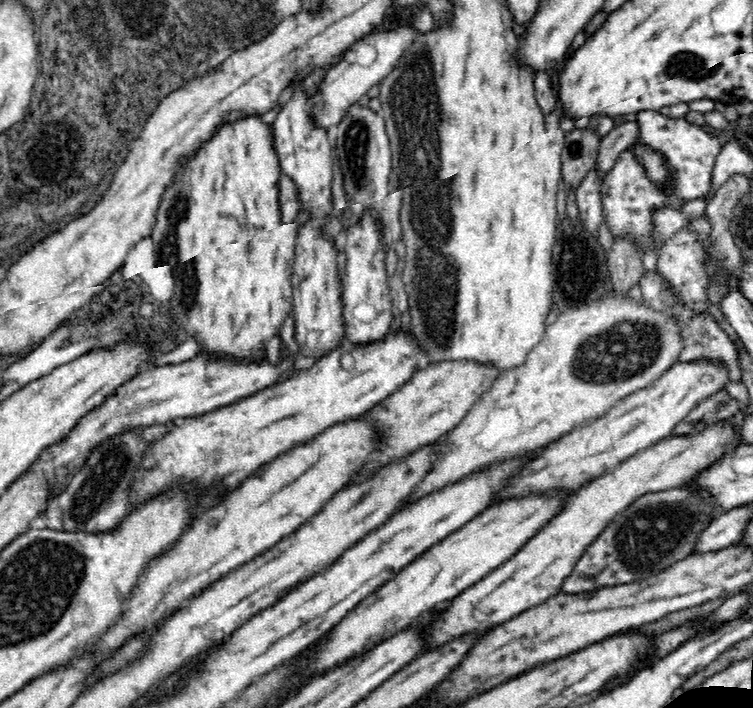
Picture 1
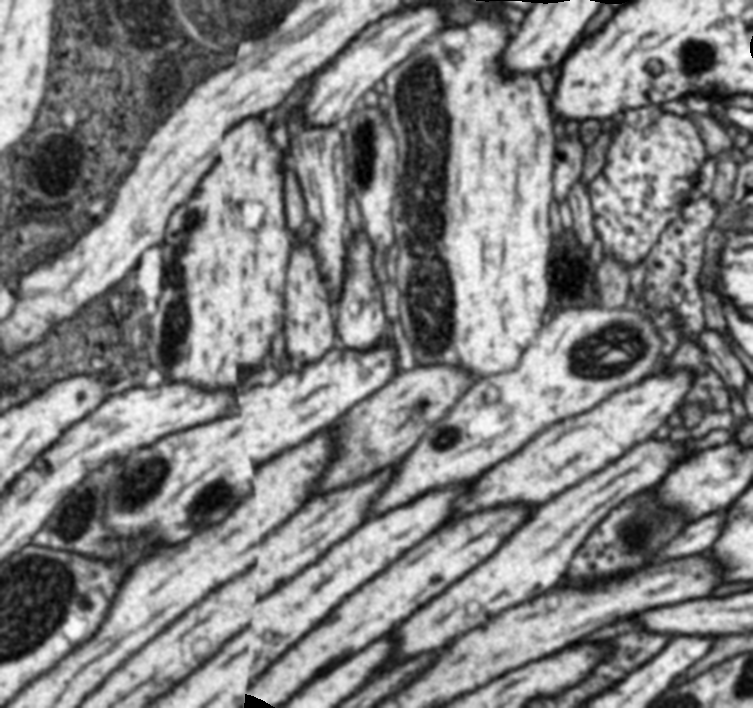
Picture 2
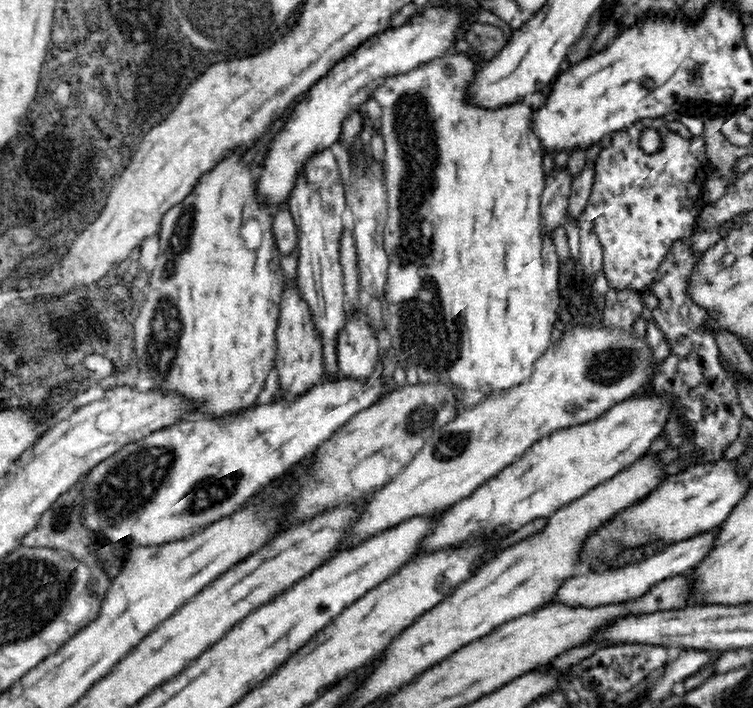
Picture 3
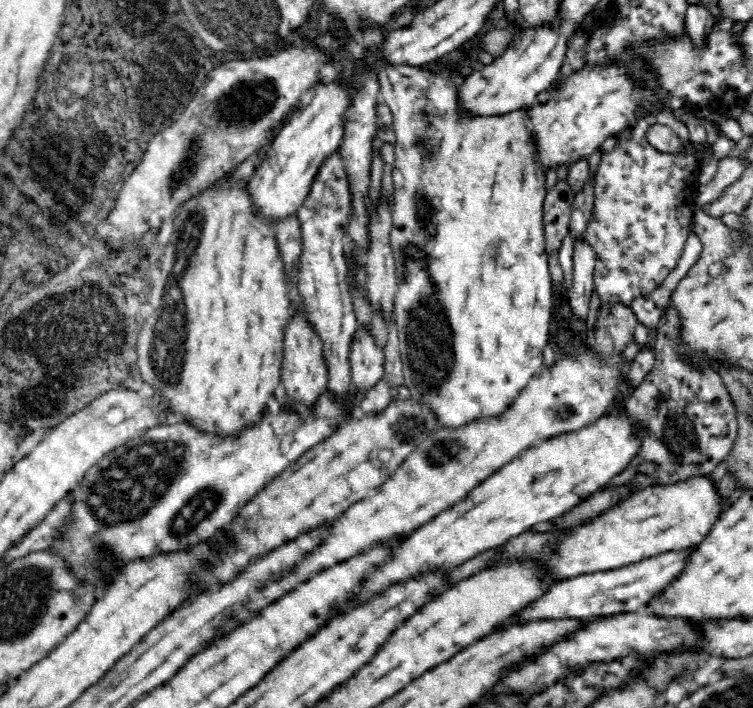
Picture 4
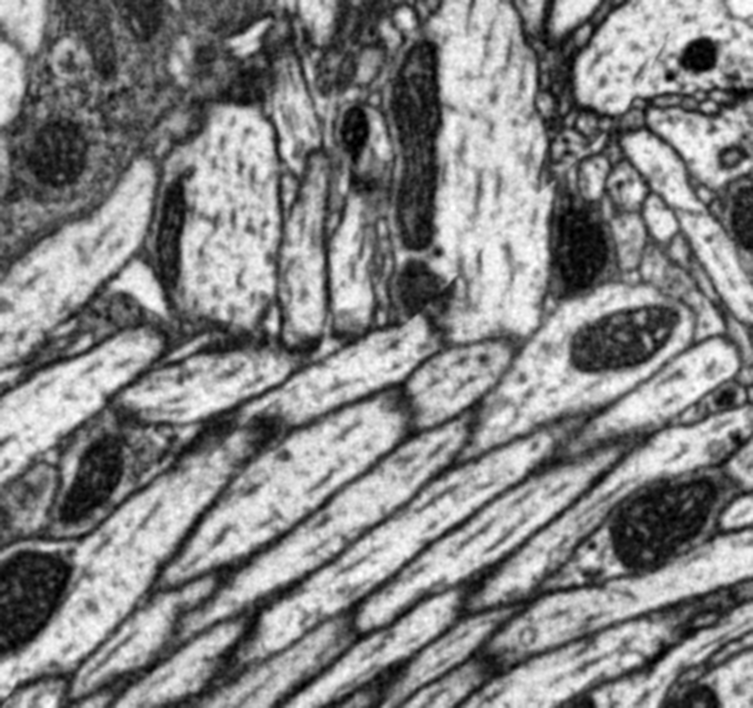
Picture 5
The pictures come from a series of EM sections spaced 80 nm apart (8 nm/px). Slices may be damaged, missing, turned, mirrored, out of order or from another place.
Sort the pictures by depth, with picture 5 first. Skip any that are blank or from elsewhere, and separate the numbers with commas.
5, 1, 2, 3, 4

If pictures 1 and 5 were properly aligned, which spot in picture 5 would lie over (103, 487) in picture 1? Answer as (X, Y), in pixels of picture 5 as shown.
(86, 499)

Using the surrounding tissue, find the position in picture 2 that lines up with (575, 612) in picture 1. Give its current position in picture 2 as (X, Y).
(567, 605)

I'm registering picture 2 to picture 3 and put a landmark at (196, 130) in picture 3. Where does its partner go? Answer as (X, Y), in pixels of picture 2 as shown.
(203, 135)

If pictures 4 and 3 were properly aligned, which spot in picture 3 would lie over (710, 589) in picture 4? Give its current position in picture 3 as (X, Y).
(717, 584)

